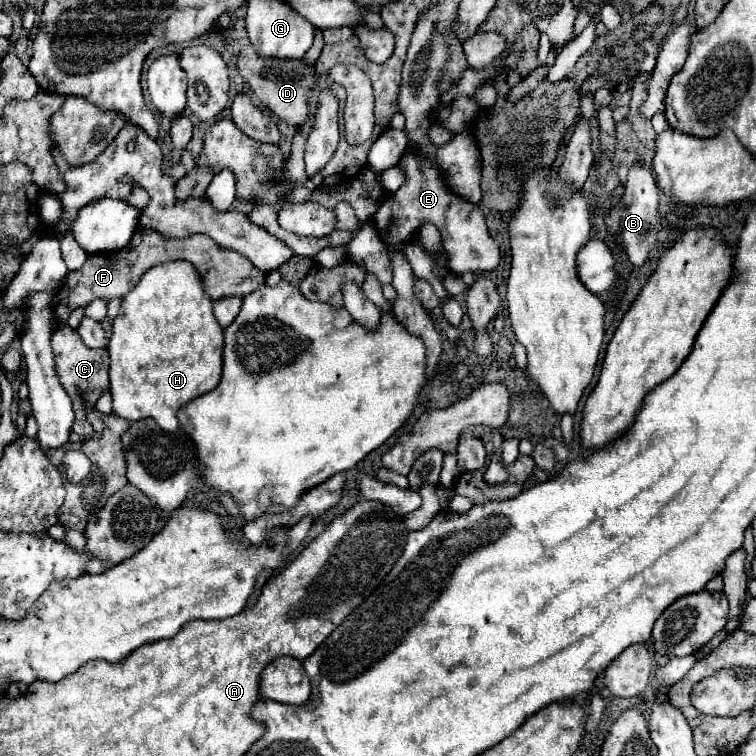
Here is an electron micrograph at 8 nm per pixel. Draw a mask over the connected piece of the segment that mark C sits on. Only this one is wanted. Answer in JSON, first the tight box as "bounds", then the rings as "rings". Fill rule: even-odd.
{"bounds":[51,326,109,438],"rings":[[[59,326],[51,336],[51,346],[53,346],[53,354],[55,354],[55,364],[57,364],[57,372],[59,372],[59,380],[61,386],[65,388],[65,392],[69,394],[71,402],[73,402],[73,410],[75,410],[75,424],[73,424],[73,432],[83,436],[83,438],[91,438],[93,436],[93,426],[87,422],[81,400],[79,400],[79,390],[89,392],[89,390],[97,390],[97,396],[101,394],[103,388],[109,388],[109,354],[106,349],[91,349],[83,344],[83,340],[79,338],[77,331],[70,326]]]}

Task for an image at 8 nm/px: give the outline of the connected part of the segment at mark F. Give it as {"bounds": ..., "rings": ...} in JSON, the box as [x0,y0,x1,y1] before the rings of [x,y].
{"bounds":[53,228,265,324],"rings":[[[139,228],[133,234],[131,242],[125,248],[121,248],[119,252],[89,256],[79,270],[73,270],[73,272],[67,274],[65,284],[53,296],[53,310],[57,314],[59,324],[65,324],[71,310],[75,310],[79,306],[87,306],[95,298],[109,298],[109,300],[111,298],[123,298],[141,280],[141,276],[149,268],[153,268],[157,264],[163,264],[163,262],[169,262],[169,260],[189,260],[199,270],[199,274],[205,282],[205,292],[213,300],[219,300],[219,298],[225,298],[225,296],[243,298],[243,296],[251,294],[253,290],[257,290],[259,286],[265,284],[265,272],[255,268],[239,252],[221,248],[219,244],[215,244],[205,234],[193,234],[185,240],[181,240],[181,238],[171,240],[171,238],[161,236],[161,232],[157,232],[157,230]]]}

